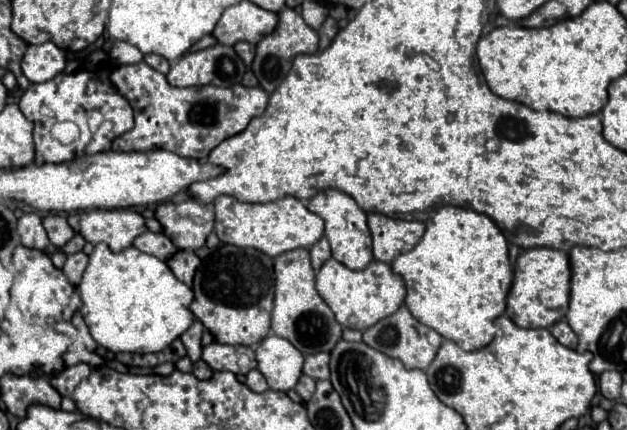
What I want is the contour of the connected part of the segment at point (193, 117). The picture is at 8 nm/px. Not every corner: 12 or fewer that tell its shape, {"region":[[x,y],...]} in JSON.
{"region":[[111,71],[135,127],[111,151],[207,159],[263,115],[261,87],[173,87]]}

